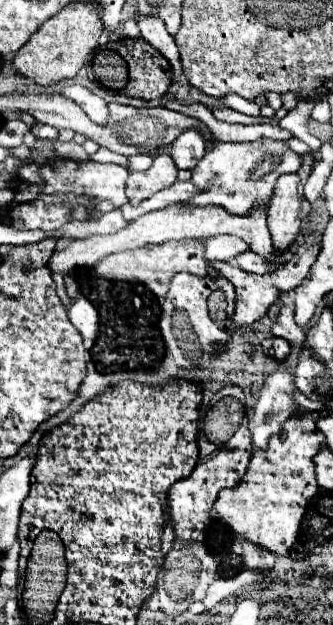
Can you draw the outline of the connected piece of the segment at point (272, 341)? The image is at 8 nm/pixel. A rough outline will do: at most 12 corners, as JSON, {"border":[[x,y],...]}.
{"border":[[268,338],[278,362],[284,362],[290,354],[290,344],[282,338]]}

